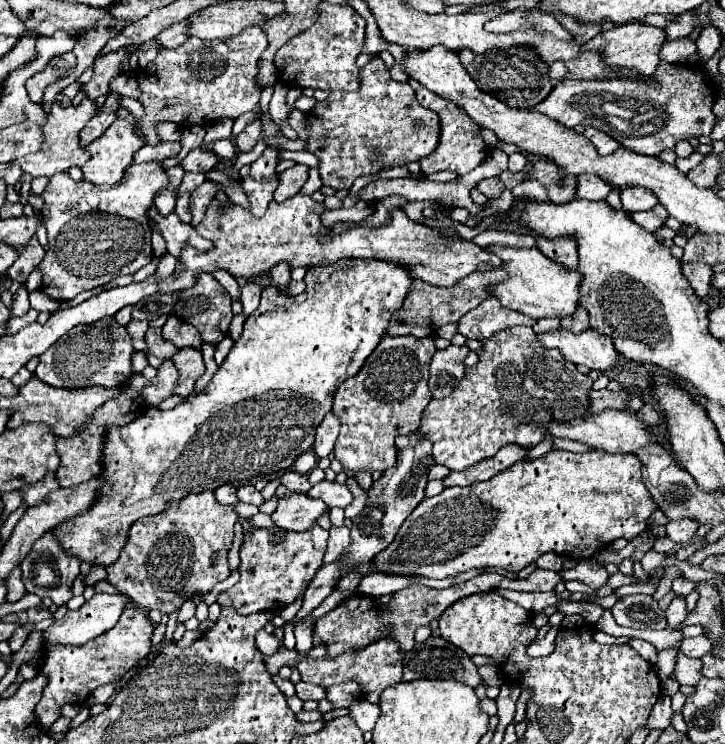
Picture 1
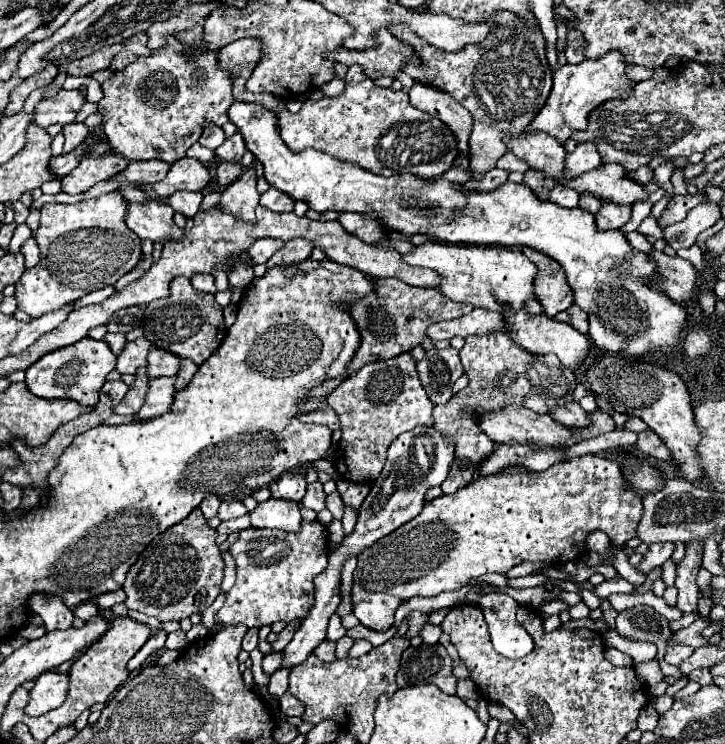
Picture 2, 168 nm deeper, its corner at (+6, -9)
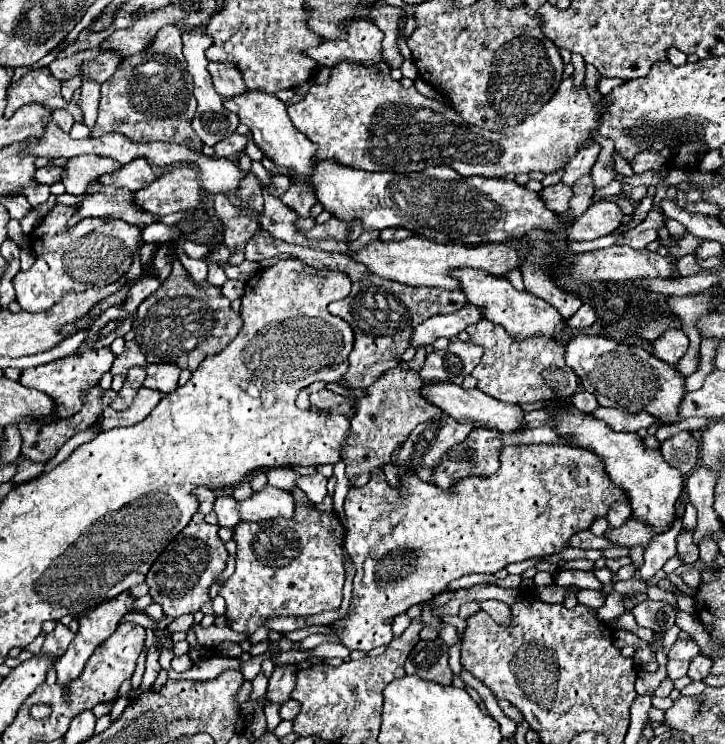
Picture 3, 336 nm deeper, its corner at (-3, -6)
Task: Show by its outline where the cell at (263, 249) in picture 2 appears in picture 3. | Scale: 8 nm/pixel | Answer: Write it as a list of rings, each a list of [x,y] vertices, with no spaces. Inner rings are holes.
[[[261,230],[261,234],[253,236],[245,246],[245,258],[251,262],[261,262],[265,258],[273,258],[277,254],[289,254],[293,258],[303,260],[309,266],[315,268],[329,268],[329,270],[341,270],[347,272],[353,290],[347,298],[339,302],[329,304],[329,312],[347,320],[355,332],[355,346],[349,354],[349,368],[341,378],[341,384],[347,388],[359,388],[361,378],[359,374],[369,374],[369,384],[377,380],[385,370],[389,370],[389,360],[401,360],[403,352],[411,346],[411,336],[415,328],[425,322],[427,318],[435,314],[451,314],[467,306],[467,296],[461,290],[439,290],[439,288],[413,288],[395,280],[387,280],[381,276],[375,276],[369,272],[365,264],[355,262],[351,256],[343,256],[337,252],[323,252],[309,246],[299,244],[287,244],[283,240],[275,240],[267,230]]]

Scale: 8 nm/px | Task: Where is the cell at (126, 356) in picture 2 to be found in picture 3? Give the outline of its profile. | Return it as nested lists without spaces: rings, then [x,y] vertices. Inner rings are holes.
[[[135,340],[125,344],[125,352],[121,356],[117,356],[111,372],[113,374],[127,374],[129,368],[133,368],[133,366],[143,366],[143,368],[147,366],[147,360],[145,360],[141,348],[135,344]]]

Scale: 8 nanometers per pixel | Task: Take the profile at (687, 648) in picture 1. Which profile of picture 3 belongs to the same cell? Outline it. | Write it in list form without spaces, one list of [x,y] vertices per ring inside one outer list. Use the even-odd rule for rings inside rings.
[[[677,640],[669,650],[671,660],[693,660],[699,654],[699,646],[695,640]]]

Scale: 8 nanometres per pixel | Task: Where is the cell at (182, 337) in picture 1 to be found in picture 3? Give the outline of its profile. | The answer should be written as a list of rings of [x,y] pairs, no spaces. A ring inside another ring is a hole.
[[[149,364],[145,370],[147,370],[147,378],[145,378],[143,386],[157,388],[165,394],[169,394],[177,388],[179,372],[181,372],[181,368],[177,364]]]

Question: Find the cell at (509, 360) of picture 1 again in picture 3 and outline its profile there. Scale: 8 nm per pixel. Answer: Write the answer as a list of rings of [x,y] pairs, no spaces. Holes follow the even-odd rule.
[[[481,320],[467,328],[471,342],[479,344],[485,352],[481,362],[471,372],[477,378],[477,388],[489,396],[515,402],[515,404],[535,404],[543,402],[549,406],[567,406],[571,404],[573,394],[579,390],[579,376],[565,364],[565,346],[555,344],[555,340],[543,340],[541,336],[531,336],[531,340],[515,342],[507,332],[489,322]]]

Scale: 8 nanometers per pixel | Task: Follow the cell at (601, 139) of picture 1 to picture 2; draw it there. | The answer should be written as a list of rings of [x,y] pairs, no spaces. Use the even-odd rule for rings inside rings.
[[[580,143],[576,147],[576,151],[566,155],[564,177],[570,180],[586,171],[592,171],[594,167],[600,167],[600,165],[602,165],[602,161],[600,161],[600,153],[598,153],[596,145]]]

